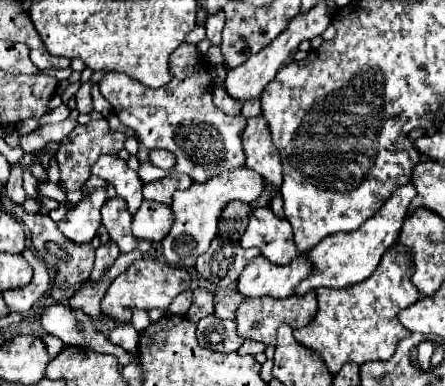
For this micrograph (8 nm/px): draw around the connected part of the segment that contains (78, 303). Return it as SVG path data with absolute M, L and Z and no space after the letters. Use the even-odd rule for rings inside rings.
M100 279L100 281L86 281L82 283L82 287L68 299L70 307L74 309L82 309L86 315L90 315L92 319L102 317L104 313L100 311L100 301L108 289L108 281Z

